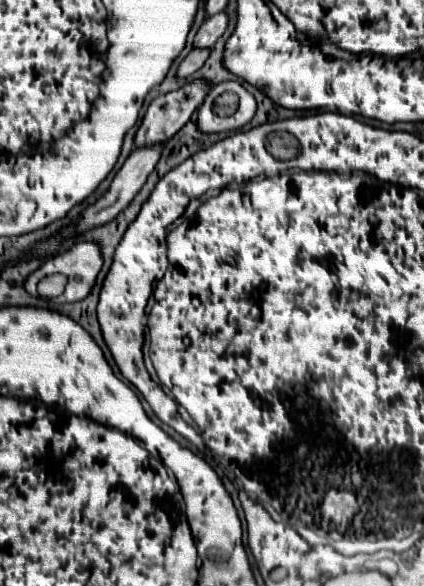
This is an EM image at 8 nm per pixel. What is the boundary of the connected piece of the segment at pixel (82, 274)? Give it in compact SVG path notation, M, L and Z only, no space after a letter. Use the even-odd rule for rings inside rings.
M80 242L72 246L68 252L62 252L46 260L36 272L32 272L26 280L26 292L36 296L36 286L42 278L52 274L64 274L68 278L68 284L64 294L58 296L56 302L58 304L78 302L90 294L100 268L102 268L100 248L96 248L96 244Z

